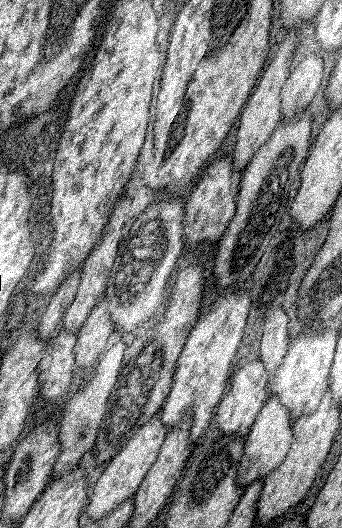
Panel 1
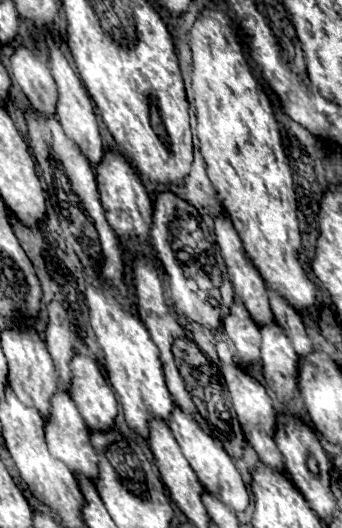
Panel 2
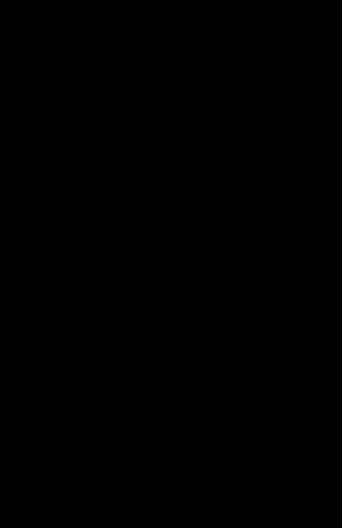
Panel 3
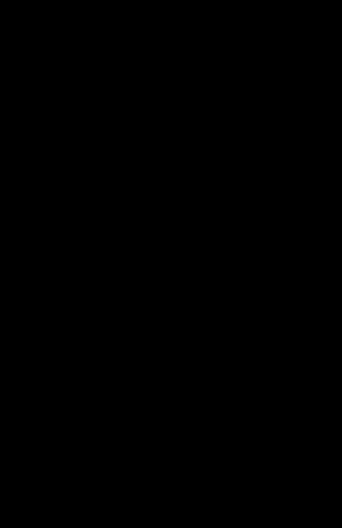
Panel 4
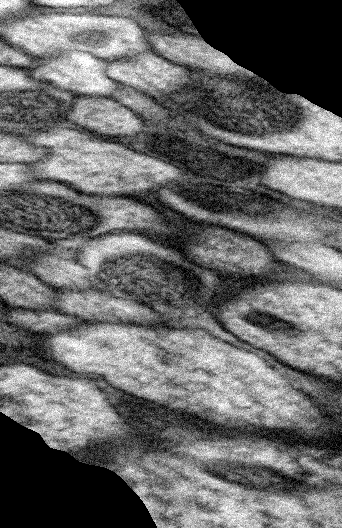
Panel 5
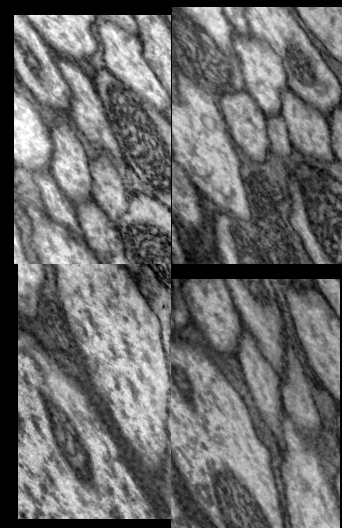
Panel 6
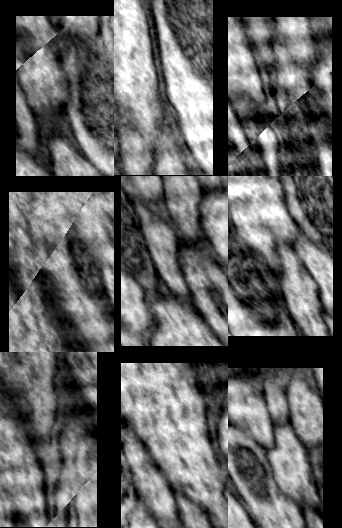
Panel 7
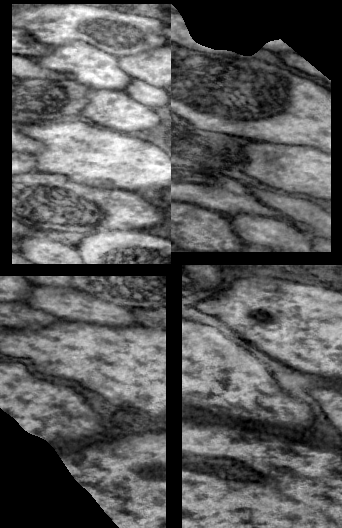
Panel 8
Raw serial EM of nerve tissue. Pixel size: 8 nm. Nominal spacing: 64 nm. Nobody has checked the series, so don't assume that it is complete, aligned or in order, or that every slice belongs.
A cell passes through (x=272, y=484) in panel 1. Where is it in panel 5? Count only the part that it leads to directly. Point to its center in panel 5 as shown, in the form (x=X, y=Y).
(x=107, y=38)

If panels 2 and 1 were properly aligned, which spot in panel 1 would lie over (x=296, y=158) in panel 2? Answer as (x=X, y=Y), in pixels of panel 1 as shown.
(x=51, y=147)

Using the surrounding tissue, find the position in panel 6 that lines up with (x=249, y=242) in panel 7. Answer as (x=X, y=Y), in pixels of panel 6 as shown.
(x=200, y=88)

